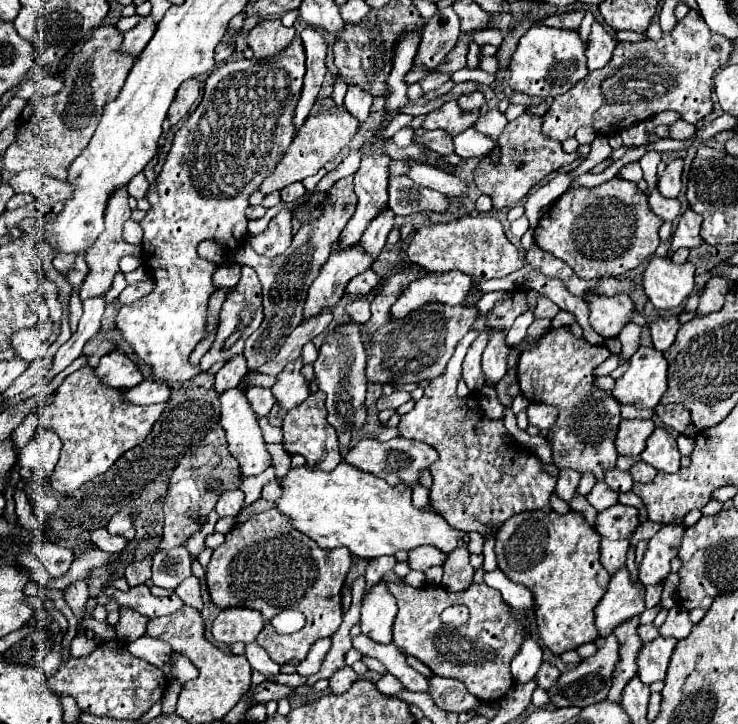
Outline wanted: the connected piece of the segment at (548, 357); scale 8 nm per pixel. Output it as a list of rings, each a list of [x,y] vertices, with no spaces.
[[[558,328],[558,330],[548,330],[538,344],[532,350],[526,350],[520,360],[518,360],[518,384],[522,390],[522,396],[528,398],[530,402],[544,402],[552,404],[558,408],[558,420],[550,428],[550,434],[546,436],[552,444],[554,450],[554,464],[558,468],[572,468],[576,472],[592,472],[596,474],[598,480],[604,480],[604,470],[612,468],[616,464],[616,430],[620,424],[620,406],[610,398],[608,392],[598,390],[592,380],[594,380],[594,366],[602,364],[610,356],[608,348],[604,346],[590,346],[584,338],[576,338],[570,334],[568,328]]]

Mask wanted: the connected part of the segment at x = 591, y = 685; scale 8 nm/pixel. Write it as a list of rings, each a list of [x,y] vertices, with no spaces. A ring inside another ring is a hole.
[[[610,634],[608,638],[604,638],[604,642],[600,644],[598,652],[590,658],[586,658],[582,664],[578,664],[576,668],[560,674],[560,678],[556,680],[554,686],[550,686],[546,692],[550,696],[550,706],[552,708],[564,708],[564,706],[590,706],[594,702],[606,700],[608,690],[610,690],[610,682],[612,682],[612,672],[614,666],[618,662],[618,640],[614,634]]]

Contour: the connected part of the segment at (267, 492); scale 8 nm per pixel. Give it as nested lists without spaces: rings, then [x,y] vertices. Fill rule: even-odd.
[[[272,480],[270,484],[266,484],[266,486],[262,488],[262,498],[264,498],[264,500],[272,500],[272,502],[274,502],[280,494],[282,494],[282,488],[280,488],[278,480]]]

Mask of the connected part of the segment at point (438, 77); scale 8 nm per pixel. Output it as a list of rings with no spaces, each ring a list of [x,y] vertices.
[[[434,72],[420,80],[420,86],[423,92],[427,93],[444,85],[448,80],[450,80],[450,77],[451,76],[447,74]]]

